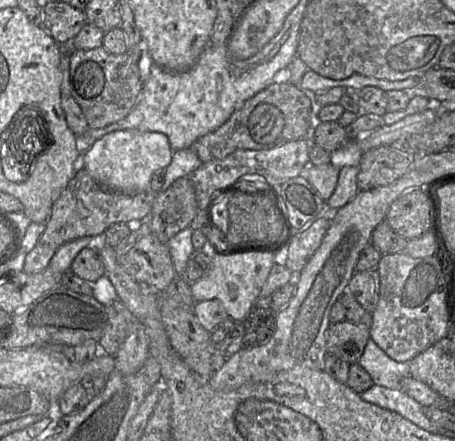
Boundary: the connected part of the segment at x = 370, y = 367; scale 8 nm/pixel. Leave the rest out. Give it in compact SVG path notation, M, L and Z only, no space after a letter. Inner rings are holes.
M370 337L358 363L369 373L375 385L400 389L403 378L410 376L410 363L391 359Z

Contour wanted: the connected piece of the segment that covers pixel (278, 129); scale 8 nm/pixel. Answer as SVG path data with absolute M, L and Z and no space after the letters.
M273 83L239 106L221 127L198 138L189 148L205 163L223 159L238 149L271 150L309 138L315 124L314 94L290 83Z

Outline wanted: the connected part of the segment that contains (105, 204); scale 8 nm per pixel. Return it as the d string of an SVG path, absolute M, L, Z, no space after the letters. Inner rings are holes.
M85 169L75 172L54 202L51 215L45 221L45 231L34 248L26 255L24 272L34 274L43 271L49 266L50 260L61 245L81 237L102 236L114 223L126 223L133 230L134 225L147 219L155 194L151 191L140 194L110 191L98 185Z

